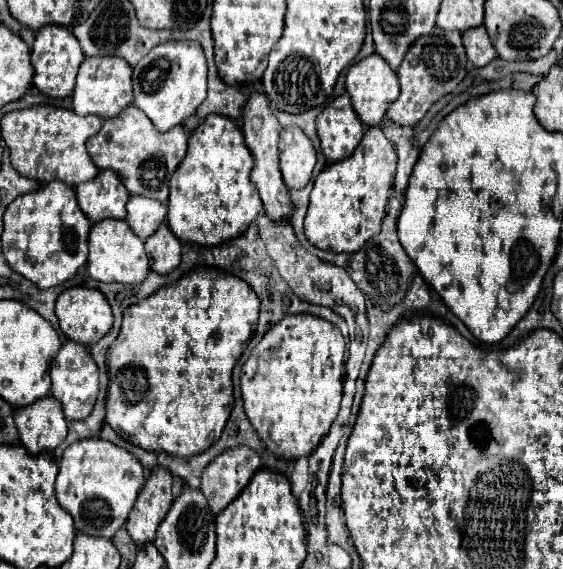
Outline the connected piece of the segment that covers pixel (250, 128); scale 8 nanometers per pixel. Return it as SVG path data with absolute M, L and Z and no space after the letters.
M251 92L245 106L243 106L243 136L245 136L245 144L251 150L255 164L251 170L251 180L257 184L259 194L261 194L261 202L263 208L267 212L269 218L273 220L285 220L291 214L291 200L289 200L289 190L281 178L281 170L279 170L279 158L277 158L277 140L279 140L279 132L281 132L281 124L275 118L275 114L269 108L269 100L263 92Z

